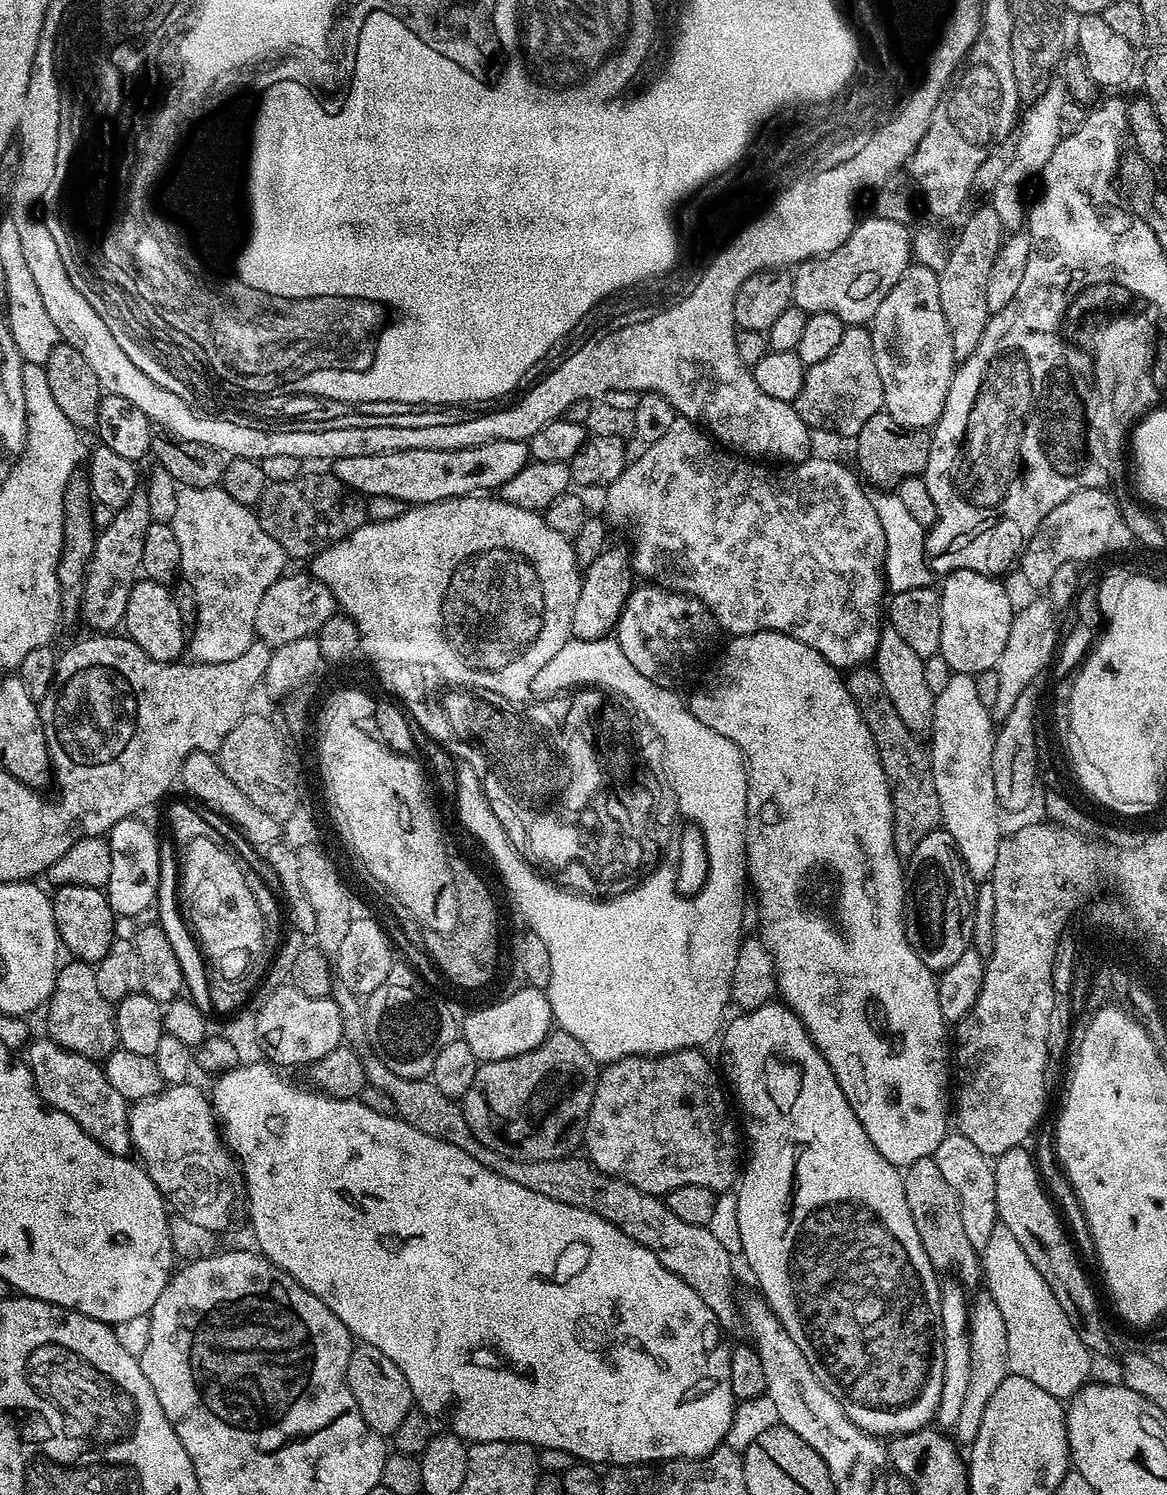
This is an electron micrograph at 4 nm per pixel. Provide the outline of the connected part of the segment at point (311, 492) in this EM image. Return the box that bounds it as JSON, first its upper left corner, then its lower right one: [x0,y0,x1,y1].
[255,472,367,559]

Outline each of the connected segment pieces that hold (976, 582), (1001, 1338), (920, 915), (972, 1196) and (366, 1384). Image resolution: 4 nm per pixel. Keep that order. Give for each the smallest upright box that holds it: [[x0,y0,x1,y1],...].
[[939,570,1014,676],[954,1290,1010,1446],[904,827,973,974],[933,1132,998,1253],[348,1343,413,1438]]

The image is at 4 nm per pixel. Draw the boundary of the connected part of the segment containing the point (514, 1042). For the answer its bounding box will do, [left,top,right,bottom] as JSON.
[462,986,553,1061]

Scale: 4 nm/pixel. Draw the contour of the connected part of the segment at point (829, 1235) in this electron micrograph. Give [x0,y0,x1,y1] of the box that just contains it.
[719,1002,943,1438]

